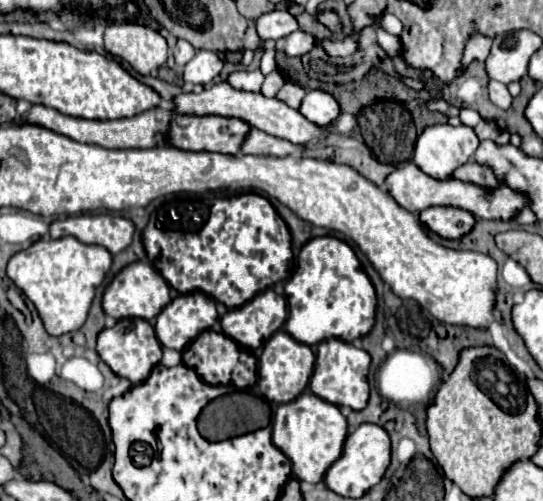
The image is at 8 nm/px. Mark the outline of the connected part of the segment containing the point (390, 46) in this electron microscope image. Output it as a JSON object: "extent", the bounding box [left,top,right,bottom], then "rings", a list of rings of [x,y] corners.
{"extent":[376,25,400,57],"rings":[[[376,25],[376,33],[378,33],[378,43],[382,45],[382,49],[384,49],[390,57],[400,55],[400,41],[398,41],[398,37],[386,33],[380,25]]]}

